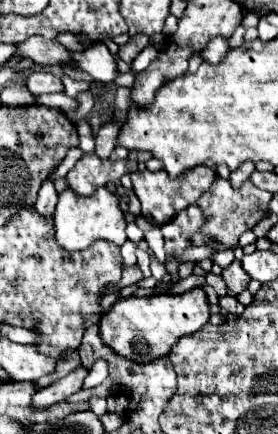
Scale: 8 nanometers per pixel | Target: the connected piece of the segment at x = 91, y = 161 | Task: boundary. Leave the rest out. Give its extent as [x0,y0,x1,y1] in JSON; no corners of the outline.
[68,154,128,196]

